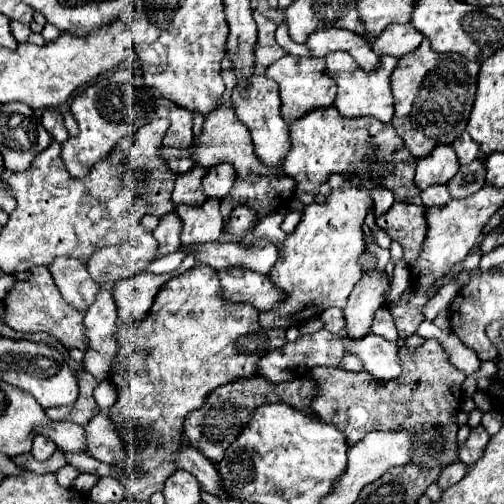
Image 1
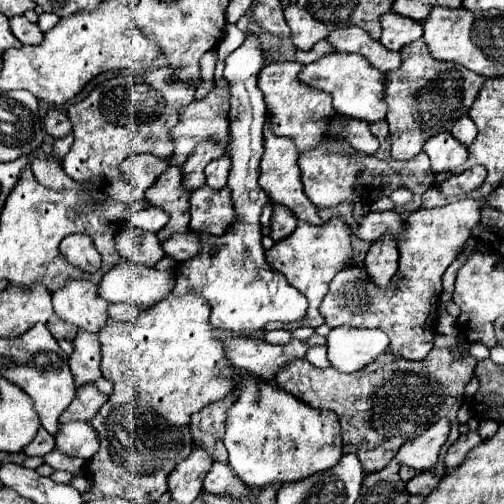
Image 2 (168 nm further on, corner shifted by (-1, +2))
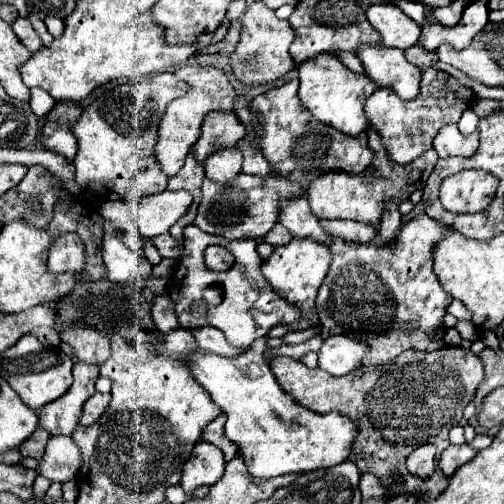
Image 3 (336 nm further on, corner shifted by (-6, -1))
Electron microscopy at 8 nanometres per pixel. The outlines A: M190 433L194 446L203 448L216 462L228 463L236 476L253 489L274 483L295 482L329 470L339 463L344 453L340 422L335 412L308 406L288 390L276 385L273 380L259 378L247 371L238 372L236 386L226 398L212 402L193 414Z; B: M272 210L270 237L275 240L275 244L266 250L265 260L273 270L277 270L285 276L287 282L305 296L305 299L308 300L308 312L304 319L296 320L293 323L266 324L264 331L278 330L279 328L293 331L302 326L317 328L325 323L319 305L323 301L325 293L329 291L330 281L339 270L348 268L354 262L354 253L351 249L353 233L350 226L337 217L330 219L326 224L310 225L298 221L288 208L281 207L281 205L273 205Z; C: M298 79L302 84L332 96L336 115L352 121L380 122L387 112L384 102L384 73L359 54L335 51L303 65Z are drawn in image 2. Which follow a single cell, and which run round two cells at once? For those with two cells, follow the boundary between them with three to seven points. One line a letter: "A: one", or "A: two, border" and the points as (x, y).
A: two, border (231, 393), (234, 395), (234, 398), (225, 412), (224, 434), (222, 438), (228, 462)
B: two, border (298, 221), (289, 235), (275, 242)
C: one

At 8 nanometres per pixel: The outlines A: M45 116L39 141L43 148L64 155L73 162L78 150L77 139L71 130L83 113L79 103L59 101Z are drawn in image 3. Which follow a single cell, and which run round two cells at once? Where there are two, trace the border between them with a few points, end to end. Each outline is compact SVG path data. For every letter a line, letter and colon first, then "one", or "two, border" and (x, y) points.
A: one

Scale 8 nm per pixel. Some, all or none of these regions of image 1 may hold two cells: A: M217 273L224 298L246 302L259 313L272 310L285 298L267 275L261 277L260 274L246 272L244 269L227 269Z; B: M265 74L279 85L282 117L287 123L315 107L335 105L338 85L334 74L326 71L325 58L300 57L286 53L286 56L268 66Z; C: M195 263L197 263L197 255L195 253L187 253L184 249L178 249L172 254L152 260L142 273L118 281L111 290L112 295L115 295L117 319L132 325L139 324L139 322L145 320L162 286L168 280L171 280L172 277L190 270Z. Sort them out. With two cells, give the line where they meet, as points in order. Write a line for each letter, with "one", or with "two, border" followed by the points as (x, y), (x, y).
A: one
B: one
C: two, border (187, 253), (181, 264), (171, 273), (157, 274), (145, 271)

